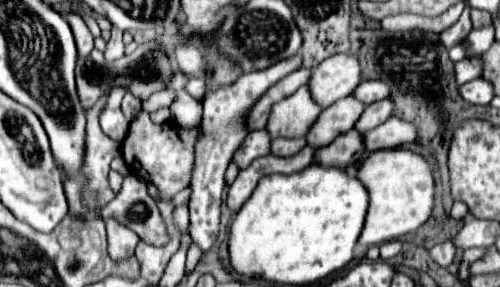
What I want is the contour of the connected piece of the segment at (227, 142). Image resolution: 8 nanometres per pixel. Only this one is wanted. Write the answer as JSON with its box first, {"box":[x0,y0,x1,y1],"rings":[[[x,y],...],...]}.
{"box":[190,53,302,253],"rings":[[[296,53],[288,59],[282,59],[274,63],[272,67],[264,71],[244,73],[234,87],[228,87],[226,91],[218,91],[218,95],[210,95],[210,99],[204,99],[204,117],[198,141],[194,145],[196,159],[192,169],[192,181],[190,181],[190,235],[192,241],[202,249],[202,253],[210,251],[218,239],[220,231],[220,207],[222,207],[222,193],[225,187],[225,173],[228,163],[242,145],[244,137],[248,135],[248,115],[250,109],[256,105],[256,101],[282,77],[290,75],[292,71],[302,67],[302,53]]]}

